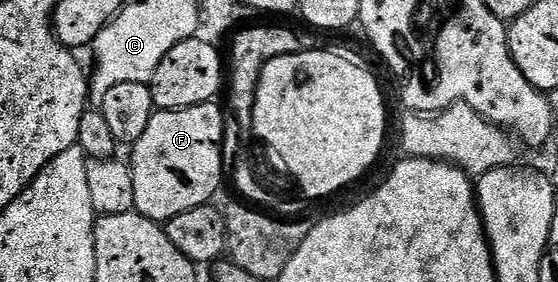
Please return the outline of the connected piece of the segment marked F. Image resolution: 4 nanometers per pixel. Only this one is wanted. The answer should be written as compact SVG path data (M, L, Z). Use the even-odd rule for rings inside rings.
M216 101L204 102L182 110L157 110L147 124L147 132L131 147L131 169L135 186L134 211L158 224L167 224L179 212L191 212L191 208L208 206L214 201L221 186L221 173L226 173L227 162L221 159L221 141L225 138L226 111L217 107Z

